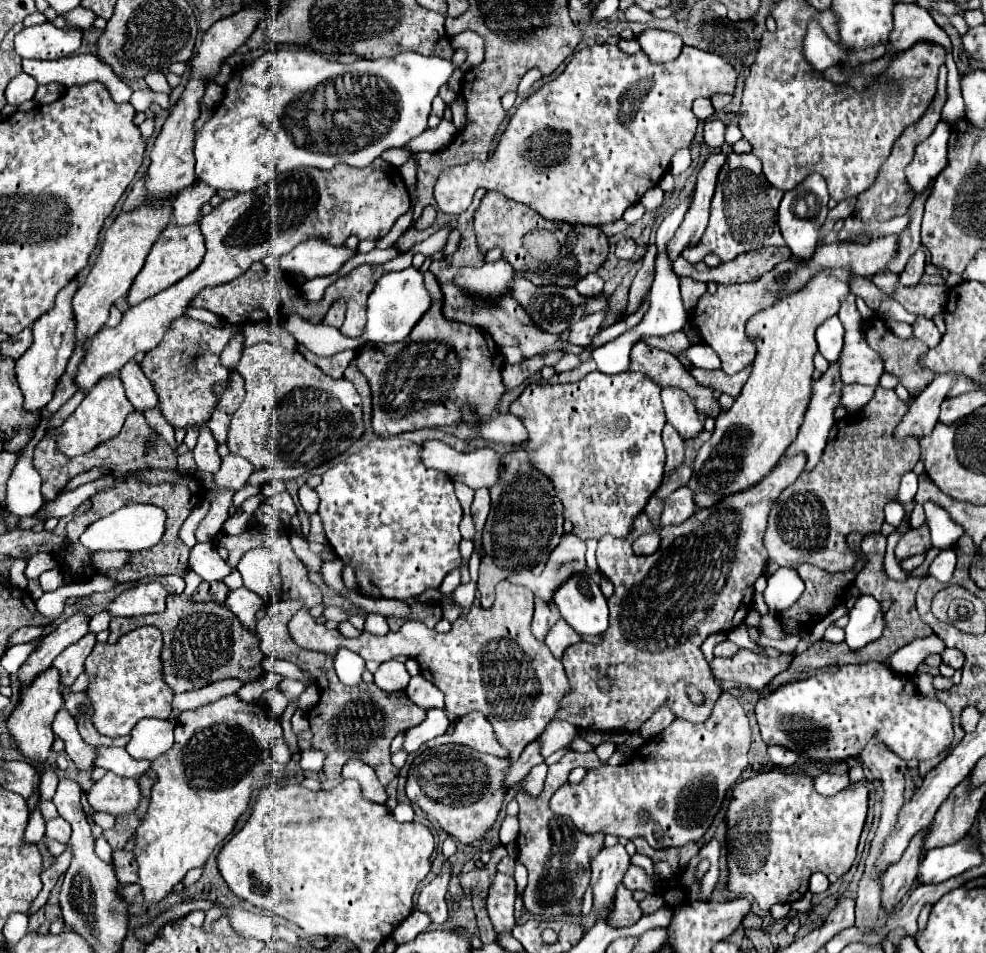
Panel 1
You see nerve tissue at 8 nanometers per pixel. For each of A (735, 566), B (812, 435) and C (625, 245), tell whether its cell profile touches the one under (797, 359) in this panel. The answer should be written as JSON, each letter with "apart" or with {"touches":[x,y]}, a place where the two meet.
{"A":{"touches":[744,488]},"B":{"touches":[803,419]},"C":"apart"}

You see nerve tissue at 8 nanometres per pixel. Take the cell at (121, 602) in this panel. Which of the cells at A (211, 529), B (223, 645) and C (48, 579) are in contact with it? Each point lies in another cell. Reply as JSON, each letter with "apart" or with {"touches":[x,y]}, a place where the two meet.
{"A":"apart","B":{"touches":[145,614]},"C":"apart"}

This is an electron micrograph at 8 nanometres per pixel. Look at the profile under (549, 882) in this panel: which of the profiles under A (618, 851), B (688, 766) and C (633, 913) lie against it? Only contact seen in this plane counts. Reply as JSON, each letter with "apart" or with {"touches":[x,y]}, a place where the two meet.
{"A":{"touches":[590,865]},"B":{"touches":[568,817]},"C":"apart"}

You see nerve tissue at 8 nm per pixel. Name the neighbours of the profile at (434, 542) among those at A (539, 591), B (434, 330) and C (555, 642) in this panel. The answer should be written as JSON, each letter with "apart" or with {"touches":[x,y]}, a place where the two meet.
{"A":"apart","B":{"touches":[389,436]},"C":"apart"}

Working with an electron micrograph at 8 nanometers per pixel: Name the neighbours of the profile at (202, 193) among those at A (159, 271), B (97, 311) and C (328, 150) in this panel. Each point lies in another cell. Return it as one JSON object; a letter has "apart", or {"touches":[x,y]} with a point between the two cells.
{"A":{"touches":[183,226]},"B":{"touches":[172,208]},"C":{"touches":[206,184]}}

